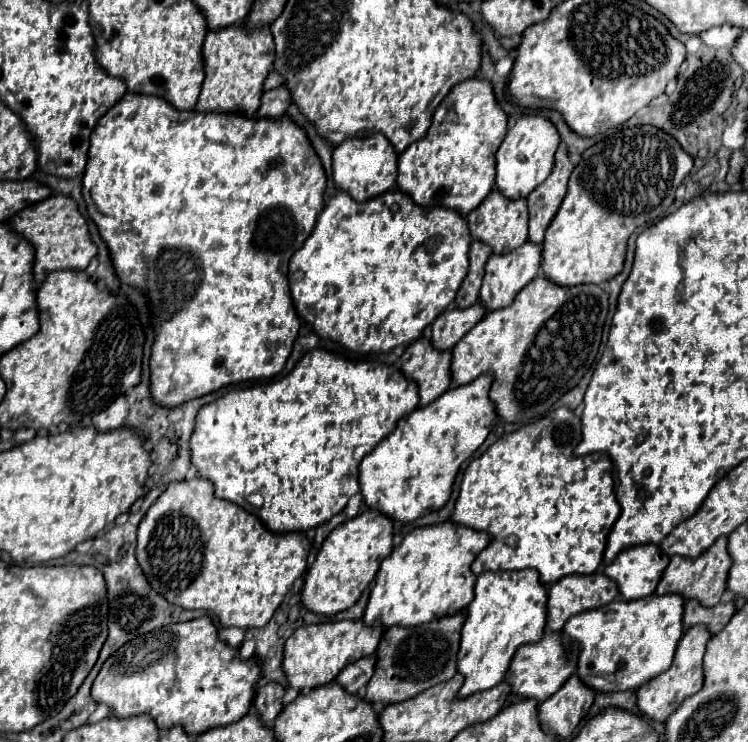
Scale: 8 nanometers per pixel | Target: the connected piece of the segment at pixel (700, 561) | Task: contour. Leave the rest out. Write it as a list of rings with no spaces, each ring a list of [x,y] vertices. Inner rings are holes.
[[[721,536],[711,548],[707,548],[701,556],[697,558],[685,558],[685,556],[673,556],[659,586],[657,586],[657,594],[683,594],[687,600],[697,598],[703,606],[715,606],[725,590],[727,590],[727,574],[731,568],[731,556],[727,552],[727,536]]]

